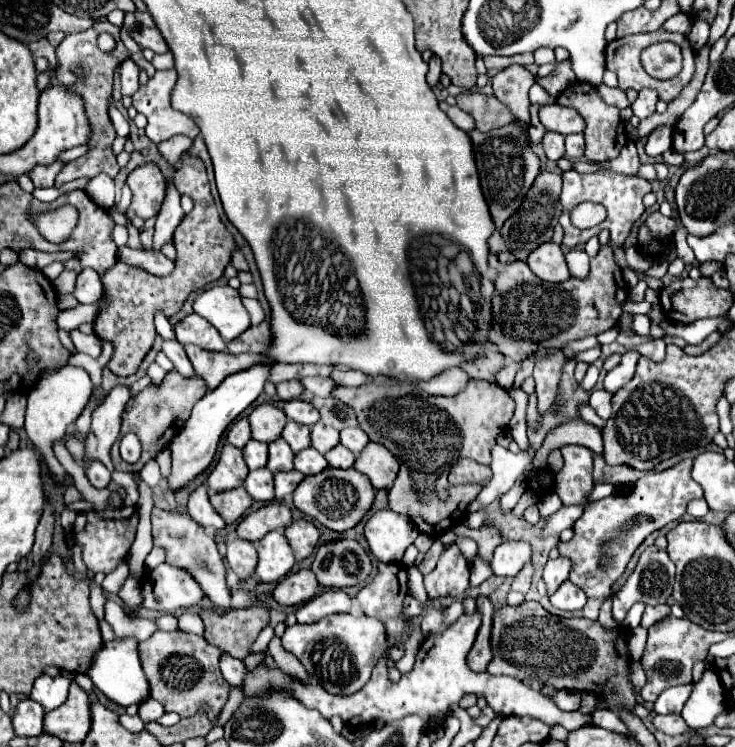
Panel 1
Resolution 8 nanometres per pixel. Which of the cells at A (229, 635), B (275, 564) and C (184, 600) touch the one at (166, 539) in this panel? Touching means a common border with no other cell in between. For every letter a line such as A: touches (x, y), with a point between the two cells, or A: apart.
A: touches (220, 610)
B: apart
C: touches (191, 574)

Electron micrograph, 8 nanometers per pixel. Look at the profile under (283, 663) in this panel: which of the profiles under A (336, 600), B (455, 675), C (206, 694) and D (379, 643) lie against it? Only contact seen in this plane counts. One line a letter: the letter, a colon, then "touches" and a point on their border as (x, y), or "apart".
A: apart
B: touches (291, 678)
C: apart
D: touches (296, 659)

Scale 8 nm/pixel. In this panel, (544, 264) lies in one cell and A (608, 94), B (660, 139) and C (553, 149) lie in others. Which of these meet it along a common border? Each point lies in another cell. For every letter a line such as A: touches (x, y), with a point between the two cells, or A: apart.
A: apart
B: apart
C: apart

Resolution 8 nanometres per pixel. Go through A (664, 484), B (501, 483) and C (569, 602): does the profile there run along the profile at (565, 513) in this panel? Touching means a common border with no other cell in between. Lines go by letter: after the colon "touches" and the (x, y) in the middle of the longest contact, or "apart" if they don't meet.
A: touches (580, 516)
B: apart
C: apart

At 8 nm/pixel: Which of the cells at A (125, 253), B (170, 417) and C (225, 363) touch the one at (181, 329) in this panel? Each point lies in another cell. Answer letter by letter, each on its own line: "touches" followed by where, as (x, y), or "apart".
A: apart
B: apart
C: touches (204, 348)

